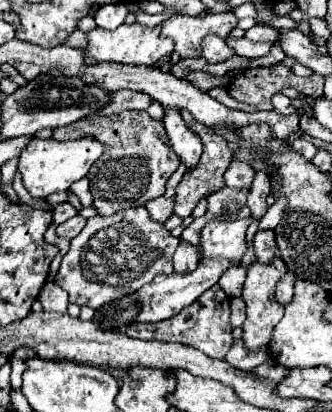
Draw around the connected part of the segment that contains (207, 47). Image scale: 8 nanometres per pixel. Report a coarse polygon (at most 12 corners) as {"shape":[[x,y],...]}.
{"shape":[[205,38],[201,48],[207,62],[225,62],[233,56],[225,38]]}

